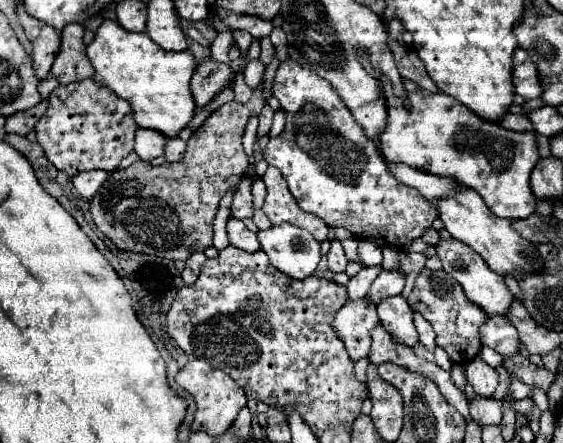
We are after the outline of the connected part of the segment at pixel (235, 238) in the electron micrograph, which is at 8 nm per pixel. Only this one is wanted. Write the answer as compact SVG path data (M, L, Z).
M230 217L228 225L226 225L226 231L228 231L230 245L234 245L234 247L238 247L238 249L244 249L244 251L250 251L250 253L254 253L256 249L260 249L256 233L248 231L246 225L244 225L240 219Z

